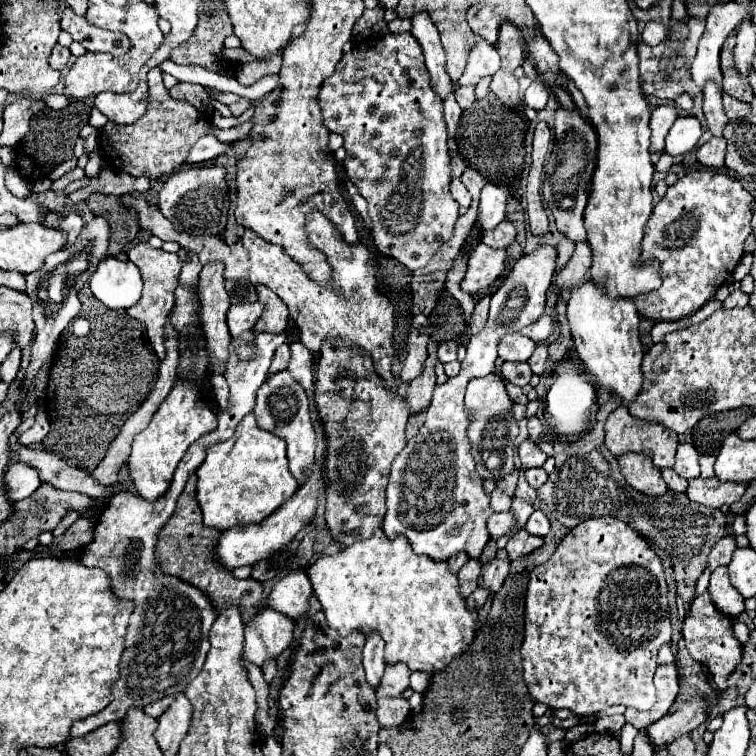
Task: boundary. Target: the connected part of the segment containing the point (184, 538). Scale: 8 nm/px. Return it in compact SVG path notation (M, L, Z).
M190 473L184 491L178 497L176 513L168 519L168 523L158 533L156 559L160 563L160 569L166 575L174 575L174 577L202 589L204 593L208 593L216 611L222 611L228 605L238 605L244 611L248 611L250 607L258 607L258 603L262 605L264 597L262 597L262 585L258 585L258 581L234 579L232 573L226 571L224 567L220 567L216 563L216 559L212 557L210 551L212 551L212 545L216 543L218 535L220 535L220 531L216 531L214 527L206 527L202 523L202 513L200 513L200 507L196 501L196 473Z

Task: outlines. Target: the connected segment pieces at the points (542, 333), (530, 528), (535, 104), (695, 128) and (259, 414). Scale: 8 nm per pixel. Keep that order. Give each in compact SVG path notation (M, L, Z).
M546 307L544 313L540 315L540 319L534 321L534 323L530 323L528 327L524 327L520 333L526 335L526 337L530 337L536 343L542 343L542 341L546 341L554 333L554 325L556 325L554 317L550 315L550 309Z
M536 509L536 511L530 515L530 519L528 519L528 523L526 523L524 529L526 529L528 533L532 533L532 535L546 537L548 531L550 531L550 523L548 523L546 515L544 515L540 509Z
M534 81L534 83L524 91L524 107L530 107L530 109L534 109L534 111L540 111L540 109L544 109L548 97L550 97L550 93L548 93L546 85Z
M678 117L666 135L666 153L668 155L684 155L692 151L692 147L702 137L702 125L694 117Z
M282 371L278 375L272 375L268 381L258 391L256 397L256 407L254 415L258 421L258 427L264 431L270 431L278 437L282 437L288 445L288 461L290 461L290 471L294 473L294 479L304 485L308 479L308 469L314 463L314 429L308 413L308 399L304 389L290 377L288 371Z

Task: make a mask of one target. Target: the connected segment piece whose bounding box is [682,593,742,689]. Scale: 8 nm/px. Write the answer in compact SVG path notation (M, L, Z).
M708 593L694 597L694 601L690 605L690 615L684 619L684 625L682 625L682 635L684 635L684 643L686 643L686 649L690 651L692 659L704 665L704 669L708 671L708 675L712 677L712 681L716 683L718 689L724 689L726 677L734 671L736 663L740 663L740 659L742 659L742 649L740 649L738 639L734 637L730 617L722 615L714 607Z

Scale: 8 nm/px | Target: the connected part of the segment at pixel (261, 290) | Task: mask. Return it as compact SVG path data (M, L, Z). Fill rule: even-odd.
M256 287L258 291L258 301L264 305L264 313L260 317L260 323L258 323L258 331L270 331L274 335L278 333L284 333L286 331L286 325L288 325L288 307L286 303L276 295L272 293L268 287Z

